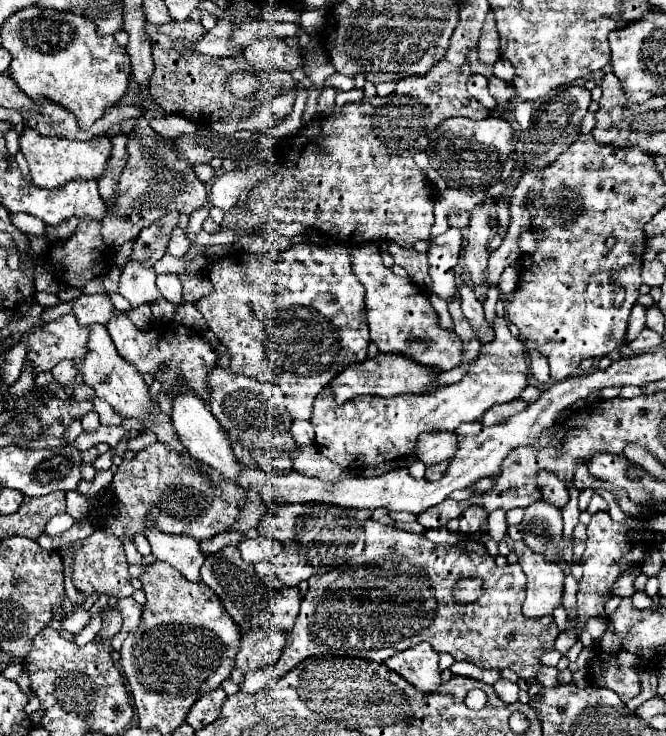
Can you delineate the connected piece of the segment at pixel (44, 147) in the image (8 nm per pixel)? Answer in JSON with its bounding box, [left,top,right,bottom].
[20,128,112,188]

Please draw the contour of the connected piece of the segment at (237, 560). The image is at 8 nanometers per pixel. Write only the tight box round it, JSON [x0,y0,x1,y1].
[200,544,300,630]

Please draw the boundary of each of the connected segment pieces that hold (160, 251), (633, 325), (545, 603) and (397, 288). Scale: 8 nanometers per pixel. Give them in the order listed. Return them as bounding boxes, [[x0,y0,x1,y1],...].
[[130,212,178,266],[626,304,648,340],[516,544,564,618],[352,246,462,370]]

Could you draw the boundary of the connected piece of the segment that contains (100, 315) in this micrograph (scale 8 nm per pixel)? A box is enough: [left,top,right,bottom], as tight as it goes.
[72,294,114,326]

